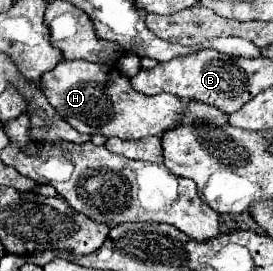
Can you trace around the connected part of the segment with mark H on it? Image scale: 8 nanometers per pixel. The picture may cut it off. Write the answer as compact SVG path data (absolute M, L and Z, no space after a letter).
M61 60L53 70L45 72L39 90L47 96L49 104L63 120L87 136L103 134L109 138L117 136L125 140L159 136L177 126L185 110L185 102L181 98L173 94L145 96L133 92L129 78L123 76L117 68L85 60Z

